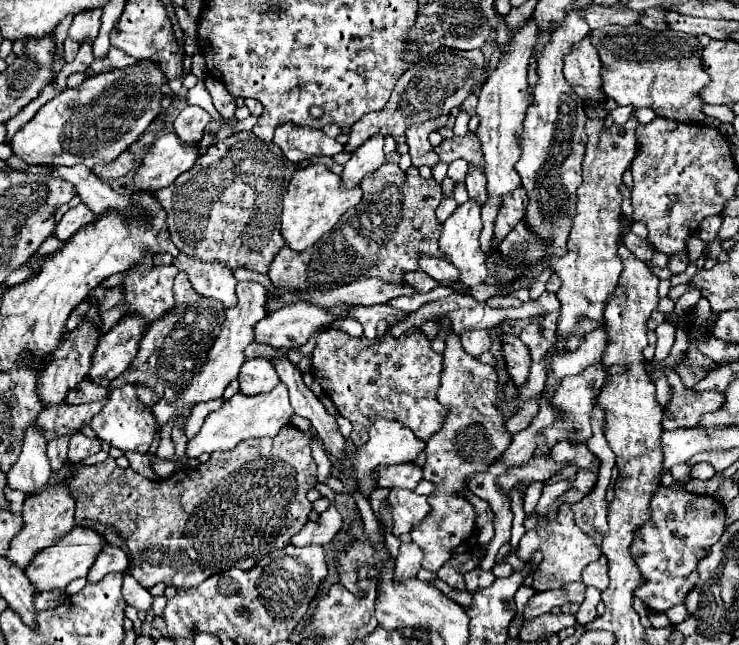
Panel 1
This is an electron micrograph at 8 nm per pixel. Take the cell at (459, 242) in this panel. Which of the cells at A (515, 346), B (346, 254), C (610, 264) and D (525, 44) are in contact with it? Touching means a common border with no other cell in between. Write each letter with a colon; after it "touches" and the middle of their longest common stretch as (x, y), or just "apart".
A: apart
B: touches (438, 241)
C: apart
D: touches (479, 234)

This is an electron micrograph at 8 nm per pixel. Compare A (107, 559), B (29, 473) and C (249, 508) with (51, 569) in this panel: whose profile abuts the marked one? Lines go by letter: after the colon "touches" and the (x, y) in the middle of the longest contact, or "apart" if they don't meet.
A: touches (95, 558)
B: apart
C: touches (84, 526)

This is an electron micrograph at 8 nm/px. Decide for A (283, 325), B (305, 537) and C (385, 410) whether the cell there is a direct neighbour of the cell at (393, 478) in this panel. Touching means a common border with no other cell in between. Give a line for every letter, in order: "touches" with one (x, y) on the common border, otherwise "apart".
A: apart
B: apart
C: apart

